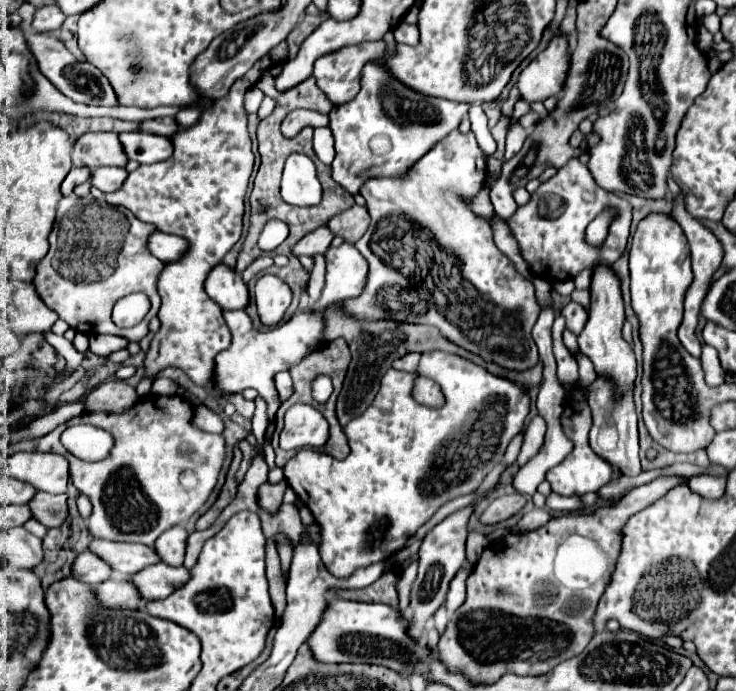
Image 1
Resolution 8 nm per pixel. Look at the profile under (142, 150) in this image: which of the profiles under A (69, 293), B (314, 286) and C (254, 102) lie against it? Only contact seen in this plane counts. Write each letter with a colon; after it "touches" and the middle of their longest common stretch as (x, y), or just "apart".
A: apart
B: apart
C: apart

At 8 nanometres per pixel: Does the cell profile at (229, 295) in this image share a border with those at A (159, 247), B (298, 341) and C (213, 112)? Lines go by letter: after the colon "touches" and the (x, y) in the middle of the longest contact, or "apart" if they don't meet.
A: apart
B: touches (233, 309)
C: touches (205, 289)

